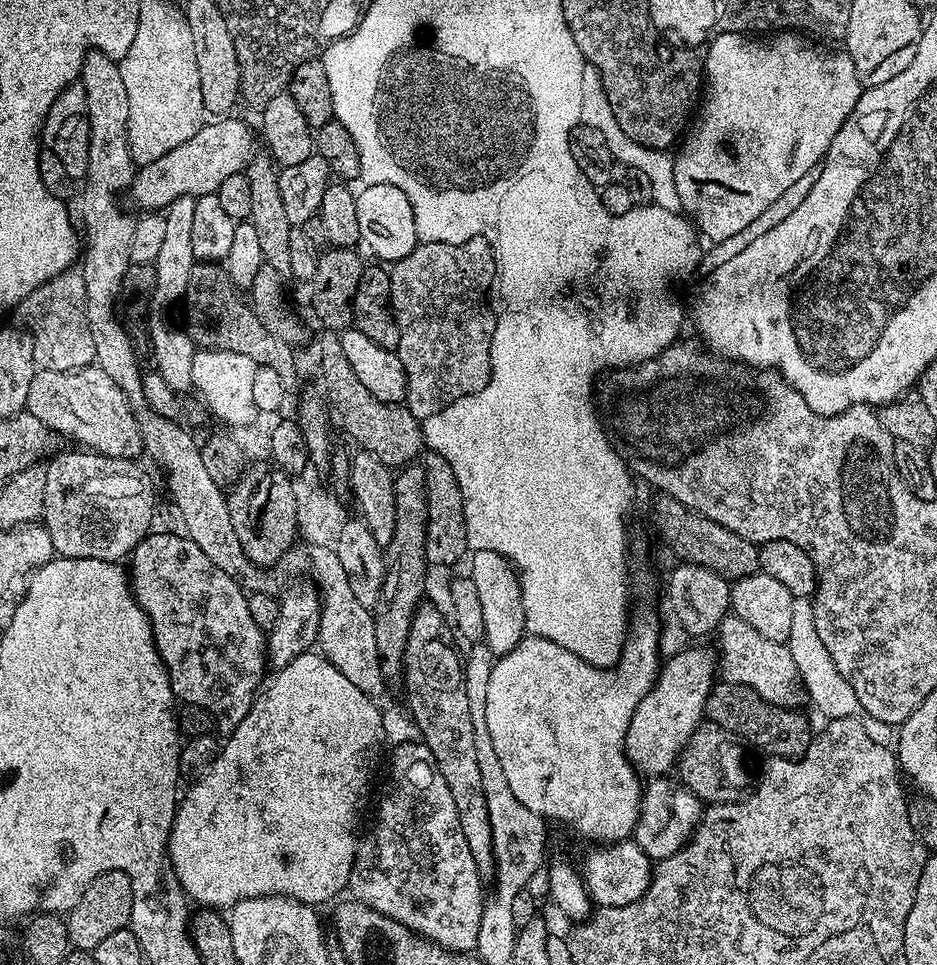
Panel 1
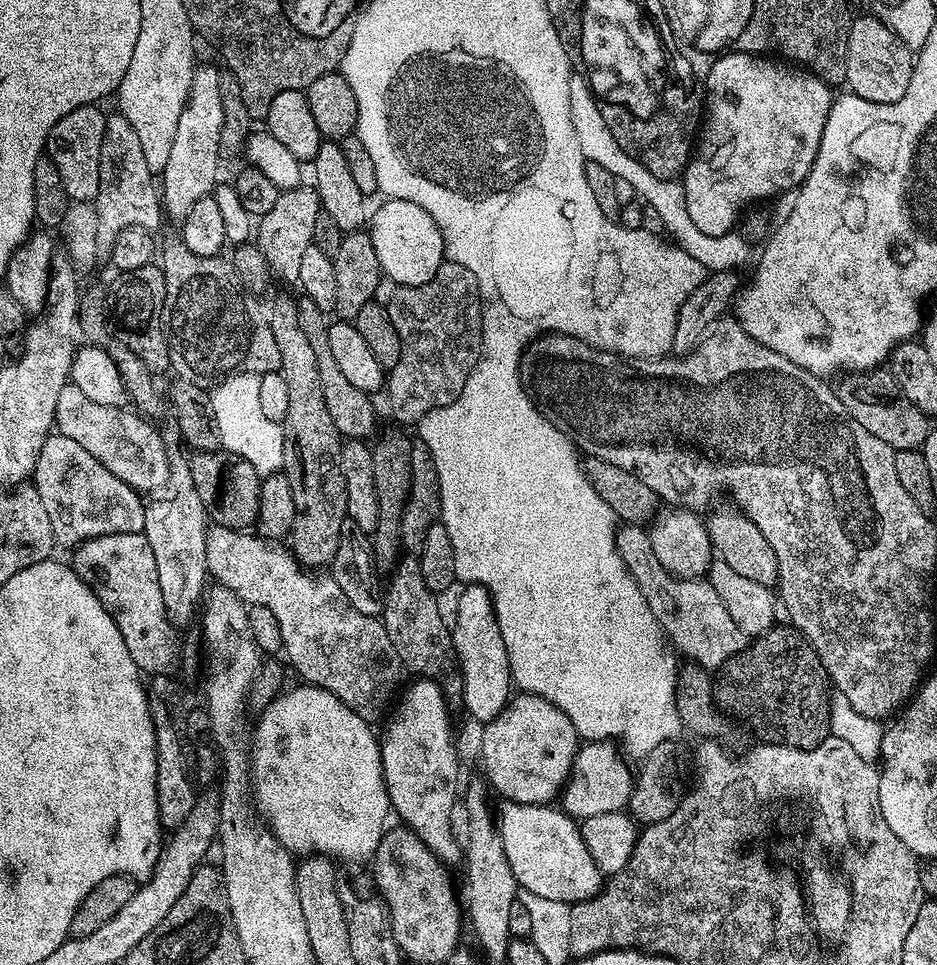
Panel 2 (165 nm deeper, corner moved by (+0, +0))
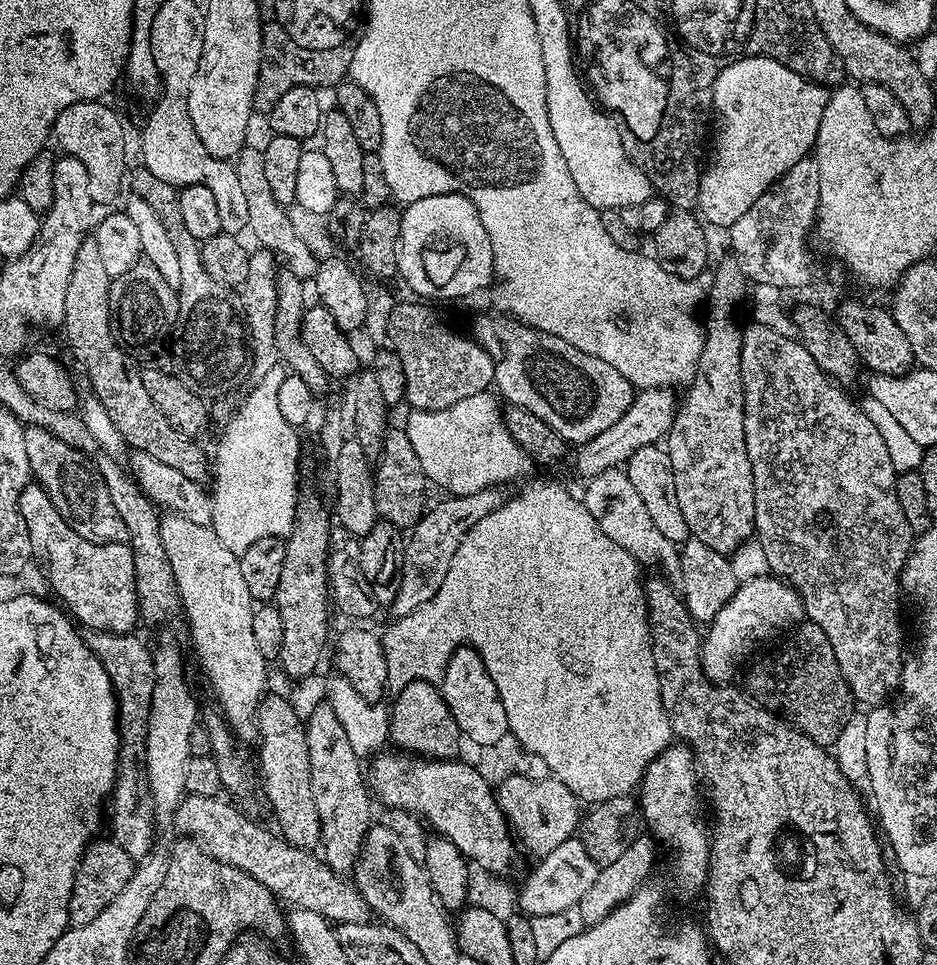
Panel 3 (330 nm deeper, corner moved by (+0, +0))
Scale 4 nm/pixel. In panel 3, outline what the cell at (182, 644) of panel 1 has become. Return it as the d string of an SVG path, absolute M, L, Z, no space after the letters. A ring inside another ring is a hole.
M30 482L21 490L20 513L30 534L33 557L48 564L48 580L52 583L53 590L60 592L59 599L66 605L67 611L81 625L84 623L96 632L131 633L135 629L132 627L140 620L140 602L136 594L136 574L132 569L131 547L128 544L95 544L82 538L82 534L78 534L78 530L71 528L66 518L62 518L50 494L39 482Z

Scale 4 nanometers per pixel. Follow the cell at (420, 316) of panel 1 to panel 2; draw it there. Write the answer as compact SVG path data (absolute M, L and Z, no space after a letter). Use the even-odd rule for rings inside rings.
M446 262L422 286L400 286L395 291L386 307L395 314L392 321L402 342L402 354L387 373L386 393L393 418L400 424L415 425L430 410L446 406L462 394L466 378L480 361L484 314L474 274L455 262Z

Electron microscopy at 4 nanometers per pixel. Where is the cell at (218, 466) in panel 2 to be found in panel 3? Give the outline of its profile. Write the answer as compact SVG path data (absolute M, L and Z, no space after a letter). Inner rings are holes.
M86 238L82 246L78 246L78 254L74 258L74 274L70 274L70 286L66 286L66 306L62 331L68 339L68 348L84 360L84 368L92 382L91 391L106 406L106 414L118 426L124 436L125 445L137 452L149 452L158 462L166 466L174 466L186 474L188 480L207 481L210 476L210 456L196 445L197 441L179 428L175 428L154 406L154 398L150 398L150 390L141 384L136 372L124 364L124 356L116 352L112 340L108 340L107 316L107 276L98 250L98 242L94 238Z

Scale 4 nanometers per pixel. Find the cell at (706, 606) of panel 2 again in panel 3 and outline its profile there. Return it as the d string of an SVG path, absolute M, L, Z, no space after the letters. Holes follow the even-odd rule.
M623 467L602 470L602 474L591 477L585 484L588 485L584 488L582 499L586 510L590 510L594 522L598 522L602 534L606 534L610 542L622 546L622 550L626 550L626 554L633 556L636 563L645 569L656 568L652 570L664 574L679 573L680 554L677 545L672 544L670 538L658 530L658 526L654 526L650 510L646 510L646 502L642 502L642 494L634 490L634 482L630 482Z

